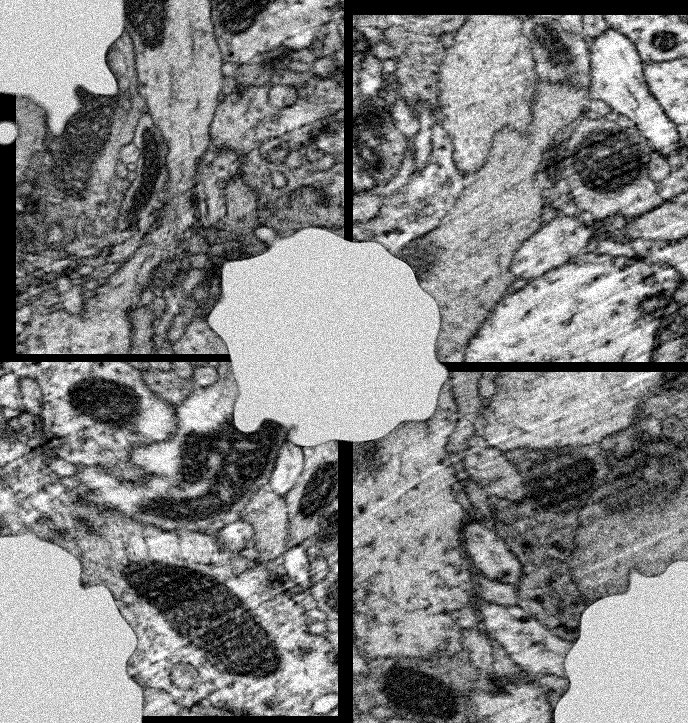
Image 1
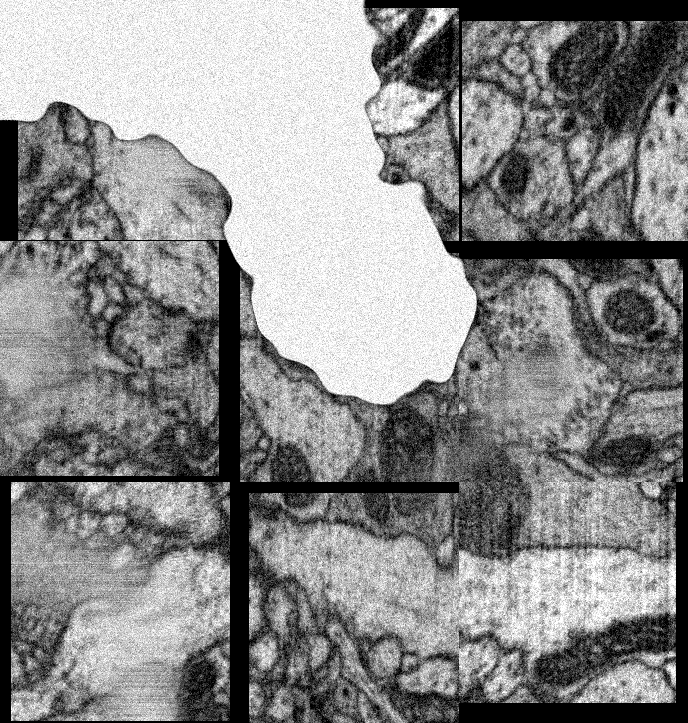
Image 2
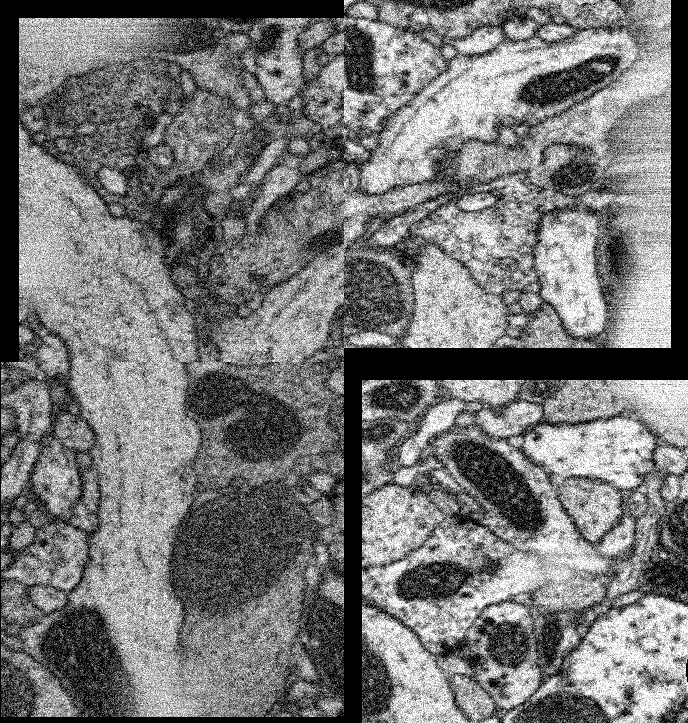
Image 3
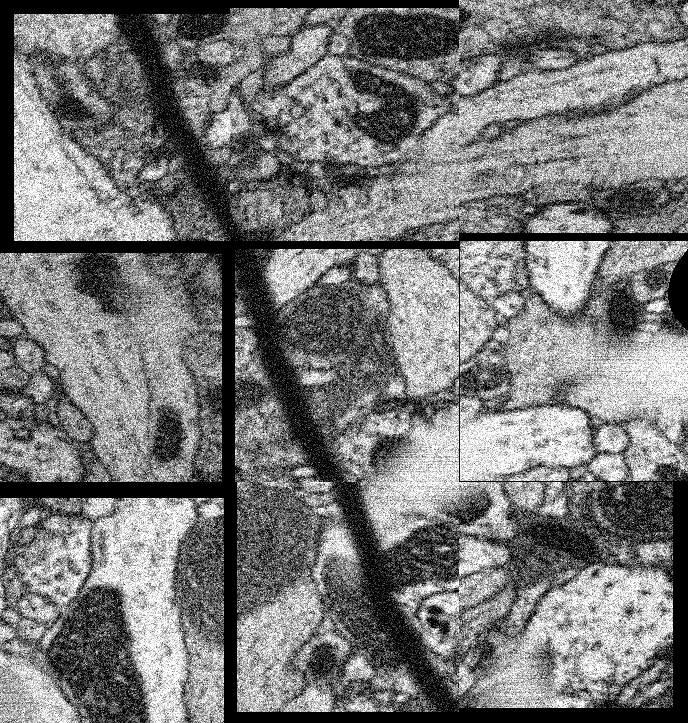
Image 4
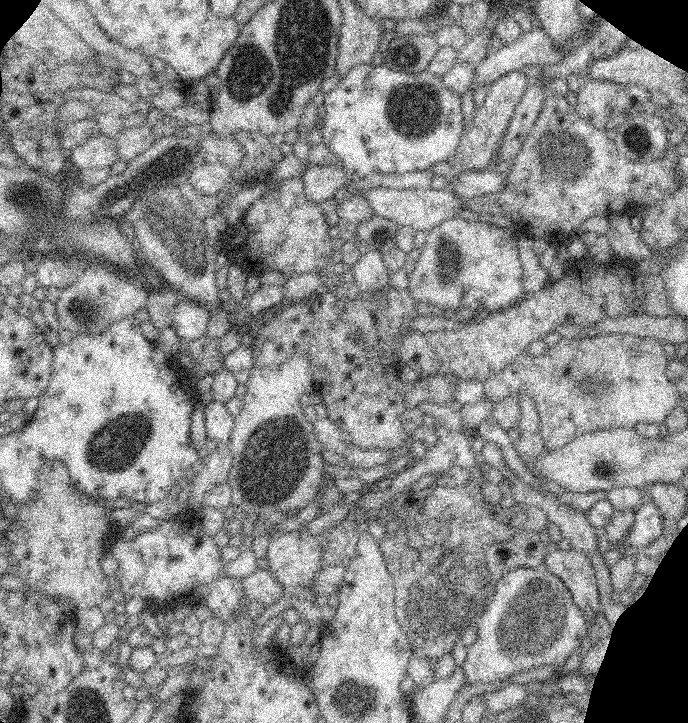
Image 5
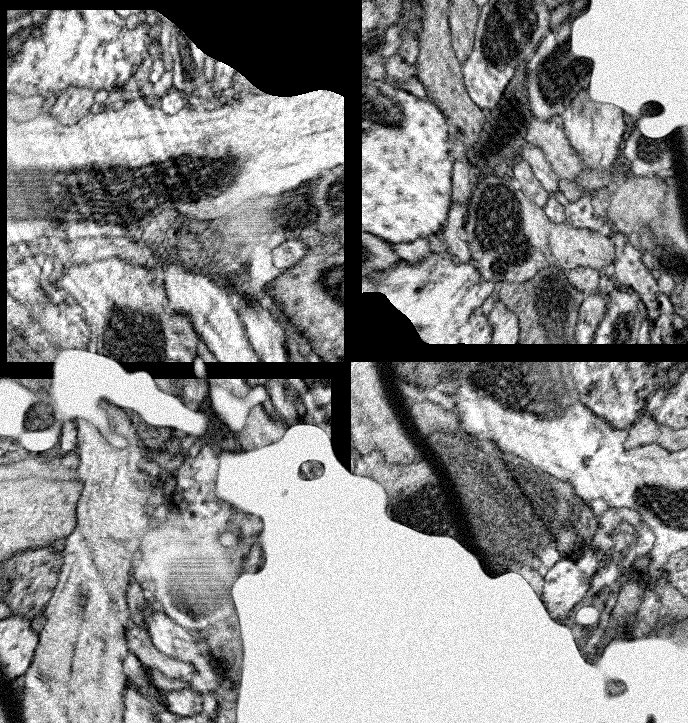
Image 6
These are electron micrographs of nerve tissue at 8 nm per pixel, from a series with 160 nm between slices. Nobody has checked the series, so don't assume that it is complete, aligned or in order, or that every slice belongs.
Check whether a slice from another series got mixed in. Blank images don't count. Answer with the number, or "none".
5

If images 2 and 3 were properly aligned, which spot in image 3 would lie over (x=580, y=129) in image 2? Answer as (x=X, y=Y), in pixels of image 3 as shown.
(x=648, y=547)

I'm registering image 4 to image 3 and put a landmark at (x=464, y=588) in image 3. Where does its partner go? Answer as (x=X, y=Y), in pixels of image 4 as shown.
(x=424, y=578)

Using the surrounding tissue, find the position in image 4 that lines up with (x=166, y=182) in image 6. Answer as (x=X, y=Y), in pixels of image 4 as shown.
(x=97, y=292)

